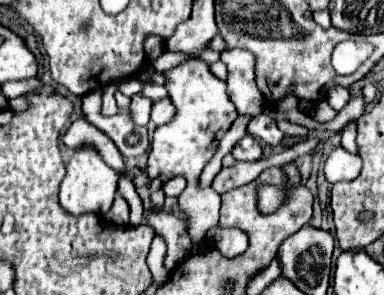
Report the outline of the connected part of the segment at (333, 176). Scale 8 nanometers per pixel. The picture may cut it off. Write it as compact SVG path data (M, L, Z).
M336 148L328 160L326 160L326 176L330 183L334 184L340 181L352 181L357 178L361 172L362 160L344 148Z

